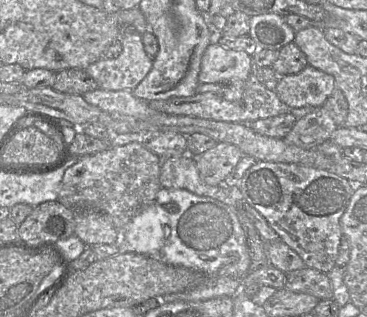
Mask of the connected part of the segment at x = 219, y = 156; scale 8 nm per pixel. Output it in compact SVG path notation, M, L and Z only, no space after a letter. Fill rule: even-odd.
M217 142L214 147L195 158L202 180L209 185L219 185L242 156L242 151L236 145Z

